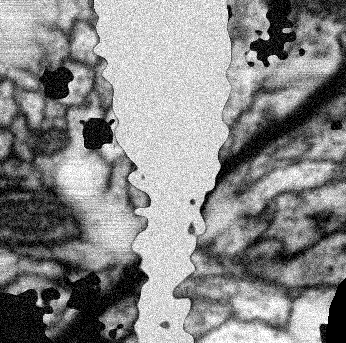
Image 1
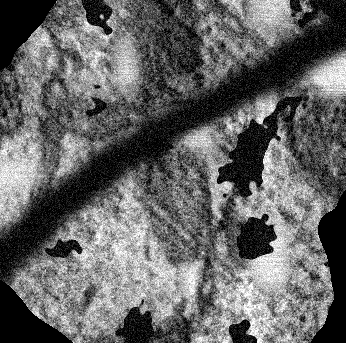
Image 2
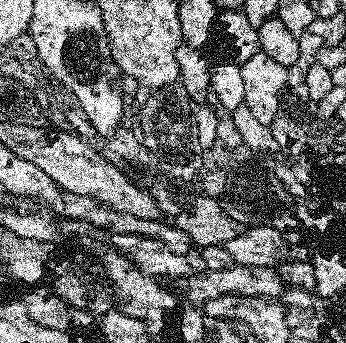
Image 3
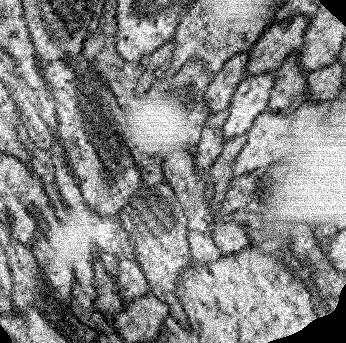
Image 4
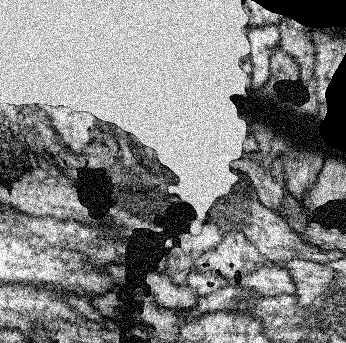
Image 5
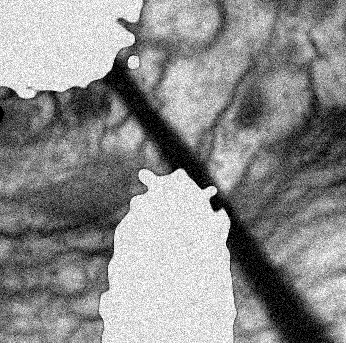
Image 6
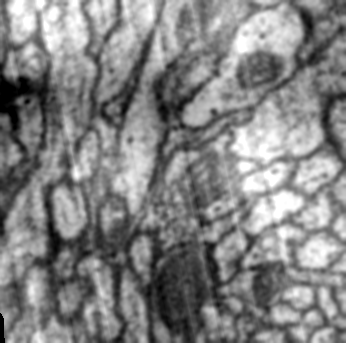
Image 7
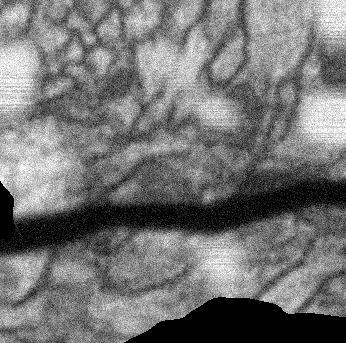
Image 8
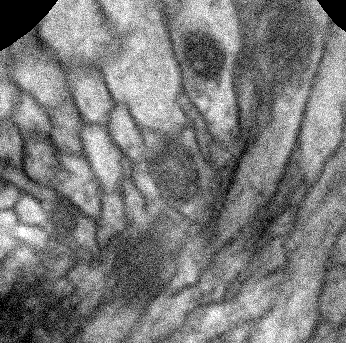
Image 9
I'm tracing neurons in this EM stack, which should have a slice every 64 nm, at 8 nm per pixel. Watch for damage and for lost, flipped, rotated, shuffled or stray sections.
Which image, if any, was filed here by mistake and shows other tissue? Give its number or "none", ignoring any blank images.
2

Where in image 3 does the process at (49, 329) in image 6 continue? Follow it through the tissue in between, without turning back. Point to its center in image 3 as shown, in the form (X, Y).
(264, 316)

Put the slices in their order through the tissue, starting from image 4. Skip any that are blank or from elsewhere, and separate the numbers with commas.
4, 8, 5, 3, 9, 7, 6, 1

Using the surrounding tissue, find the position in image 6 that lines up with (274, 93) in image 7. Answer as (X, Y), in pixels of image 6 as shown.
(228, 92)

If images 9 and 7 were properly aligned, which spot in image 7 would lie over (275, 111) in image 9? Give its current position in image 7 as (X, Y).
(168, 67)

